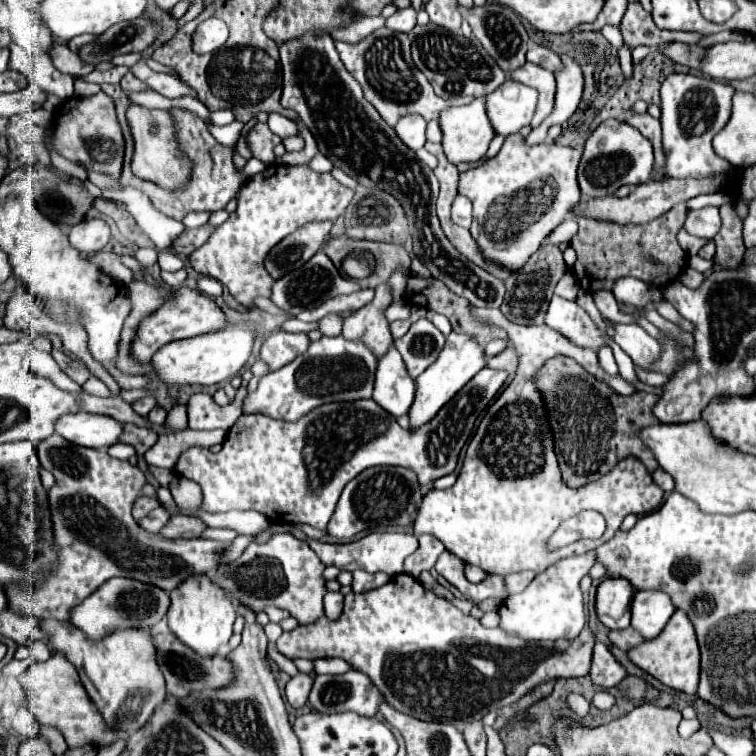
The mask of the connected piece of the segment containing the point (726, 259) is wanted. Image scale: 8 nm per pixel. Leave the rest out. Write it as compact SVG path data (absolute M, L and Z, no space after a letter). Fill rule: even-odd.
M722 205L720 215L722 215L722 229L714 237L714 243L716 243L714 261L716 261L716 267L736 269L746 251L742 243L742 221L734 213L732 205Z

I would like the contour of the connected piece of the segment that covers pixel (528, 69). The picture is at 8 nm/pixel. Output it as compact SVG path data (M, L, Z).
M526 63L524 67L520 67L520 71L514 71L512 73L512 79L514 81L520 81L528 87L534 87L538 89L540 93L540 99L538 99L538 109L536 109L536 115L532 119L532 129L538 127L542 123L542 119L552 111L554 107L554 93L556 93L556 81L554 81L554 73L540 67L540 65L534 65L534 63Z

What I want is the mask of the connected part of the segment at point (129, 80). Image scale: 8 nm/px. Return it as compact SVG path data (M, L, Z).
M130 71L122 77L120 85L122 85L122 89L124 89L124 91L140 91L140 89L146 89L146 87L148 87L148 85L146 85L146 83L142 83L140 79L136 79Z

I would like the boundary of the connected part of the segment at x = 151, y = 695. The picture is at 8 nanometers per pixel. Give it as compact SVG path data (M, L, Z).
M44 619L44 633L48 633L48 645L58 651L64 649L68 661L76 665L92 705L112 731L136 733L150 721L154 709L164 703L164 677L156 667L156 651L152 651L148 633L116 631L116 635L108 635L104 643L86 643L76 627L68 627L66 621L56 619Z

